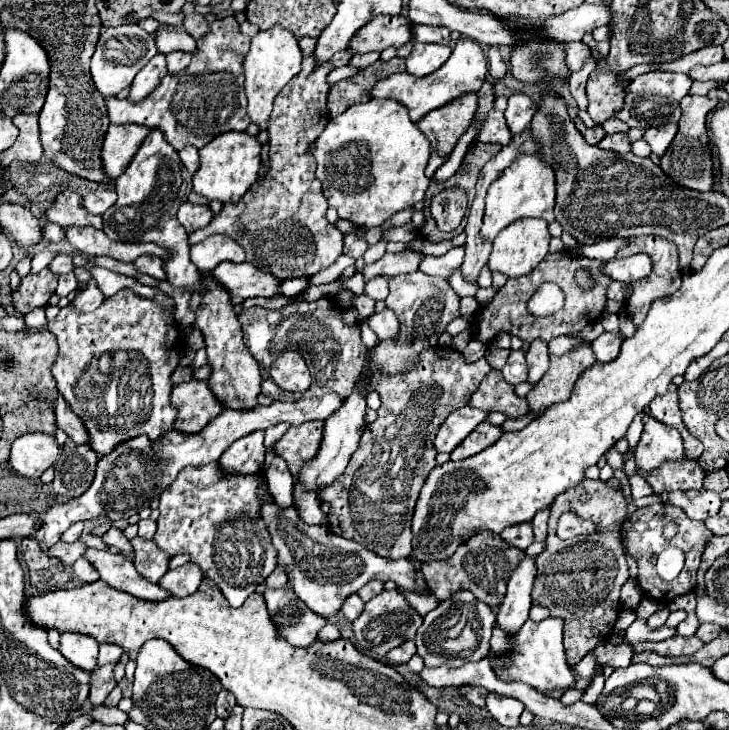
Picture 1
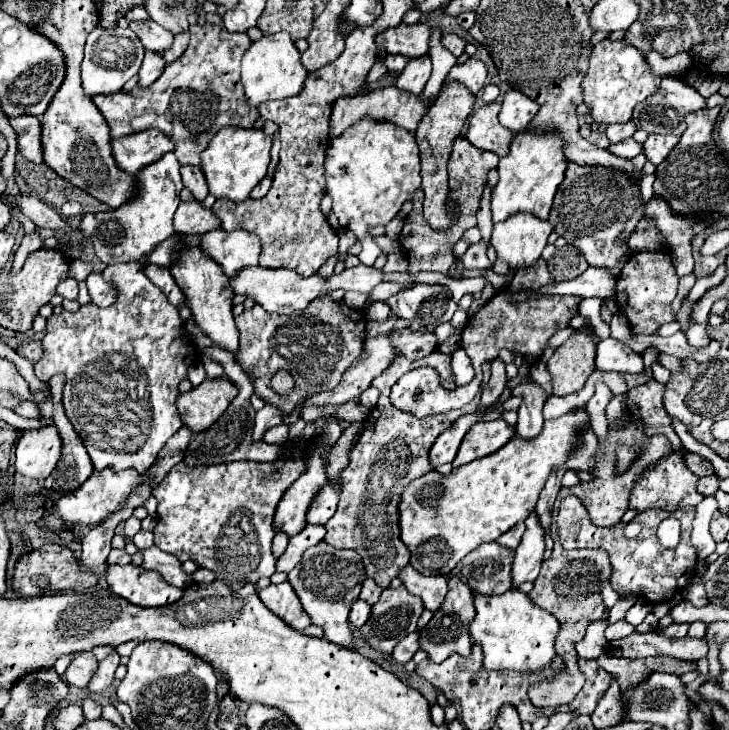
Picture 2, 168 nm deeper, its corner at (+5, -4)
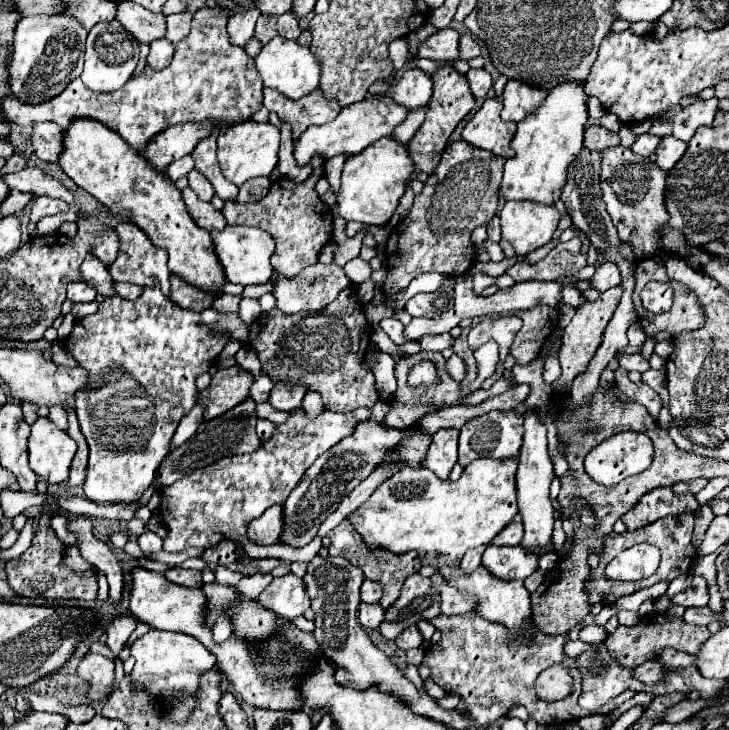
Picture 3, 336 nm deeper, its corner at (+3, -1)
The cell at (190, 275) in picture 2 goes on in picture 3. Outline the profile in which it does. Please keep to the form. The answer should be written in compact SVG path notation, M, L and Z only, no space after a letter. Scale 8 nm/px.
M74 118L64 130L64 150L58 164L82 190L110 208L112 214L136 222L156 246L168 250L168 268L172 274L204 292L220 294L226 280L224 268L212 250L210 232L190 218L180 198L180 190L164 178L164 172L154 170L114 130L94 118Z

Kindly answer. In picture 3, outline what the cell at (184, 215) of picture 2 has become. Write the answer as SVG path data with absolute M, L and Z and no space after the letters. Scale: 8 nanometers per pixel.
M190 188L182 190L182 198L184 204L188 206L190 216L198 222L198 226L202 226L204 230L224 230L226 226L226 218L222 216L222 212L218 212L216 208L212 208L210 202L202 202L196 198L196 194L192 194Z

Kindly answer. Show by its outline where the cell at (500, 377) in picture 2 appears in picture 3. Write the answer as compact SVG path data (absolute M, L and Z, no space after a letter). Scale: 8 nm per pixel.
M500 316L500 318L484 318L480 324L476 324L470 330L467 341L472 351L477 350L488 340L496 340L498 346L500 346L498 368L488 380L482 382L482 390L490 390L490 386L498 378L502 378L502 374L504 374L504 360L506 360L506 356L510 352L512 340L514 340L516 332L520 330L520 326L522 326L522 322L520 322L518 316Z

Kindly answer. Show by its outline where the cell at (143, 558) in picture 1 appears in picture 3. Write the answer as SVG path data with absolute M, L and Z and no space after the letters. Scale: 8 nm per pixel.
M174 566L174 568L168 568L164 574L174 584L192 586L192 588L200 588L202 586L202 578L200 578L200 572L198 570L186 570L186 568Z

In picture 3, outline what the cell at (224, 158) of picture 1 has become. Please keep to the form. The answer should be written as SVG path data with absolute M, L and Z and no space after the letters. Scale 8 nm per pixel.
M246 120L242 124L230 126L226 132L218 136L218 162L224 178L236 186L242 186L250 178L270 176L270 172L278 162L278 148L280 148L280 132L272 124Z

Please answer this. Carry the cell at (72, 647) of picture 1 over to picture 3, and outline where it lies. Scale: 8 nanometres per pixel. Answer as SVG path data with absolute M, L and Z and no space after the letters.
M86 654L78 664L78 676L90 684L88 698L98 702L112 692L110 688L114 680L114 660L102 654Z

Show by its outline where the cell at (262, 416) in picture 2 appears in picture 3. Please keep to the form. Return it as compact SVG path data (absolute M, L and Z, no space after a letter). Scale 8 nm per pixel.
M274 386L270 392L270 398L268 398L268 404L274 410L290 412L302 404L304 394L306 394L304 386Z

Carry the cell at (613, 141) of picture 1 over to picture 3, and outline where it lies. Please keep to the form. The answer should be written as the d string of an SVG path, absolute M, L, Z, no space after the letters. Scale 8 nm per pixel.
M640 134L640 136L636 138L636 142L632 144L632 152L634 152L634 154L640 154L640 156L650 156L650 154L656 150L658 142L660 142L660 136Z

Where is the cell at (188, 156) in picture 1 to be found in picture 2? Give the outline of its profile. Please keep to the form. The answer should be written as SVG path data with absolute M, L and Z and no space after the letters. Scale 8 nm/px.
M184 165L184 167L182 167L182 181L184 181L184 187L192 191L194 199L202 203L204 197L208 195L208 185L206 185L204 173L202 173L198 167Z

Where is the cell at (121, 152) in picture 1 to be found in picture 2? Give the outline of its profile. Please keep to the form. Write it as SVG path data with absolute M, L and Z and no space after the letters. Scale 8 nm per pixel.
M146 129L142 133L134 133L132 137L114 139L112 149L118 167L136 175L146 165L158 161L164 153L174 151L174 141L170 141L170 137L166 137L160 129Z

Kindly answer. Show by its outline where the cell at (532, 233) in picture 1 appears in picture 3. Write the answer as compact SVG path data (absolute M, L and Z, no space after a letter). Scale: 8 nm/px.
M506 202L500 210L502 238L512 244L516 256L524 256L552 240L560 214L554 206L540 206L536 202Z

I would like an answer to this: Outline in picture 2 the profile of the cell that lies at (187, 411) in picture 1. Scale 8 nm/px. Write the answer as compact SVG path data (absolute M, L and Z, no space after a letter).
M226 377L206 379L192 391L182 393L176 405L184 427L192 429L194 433L210 427L226 411L226 405L230 405L236 395L238 389L234 389L234 383L226 381Z

